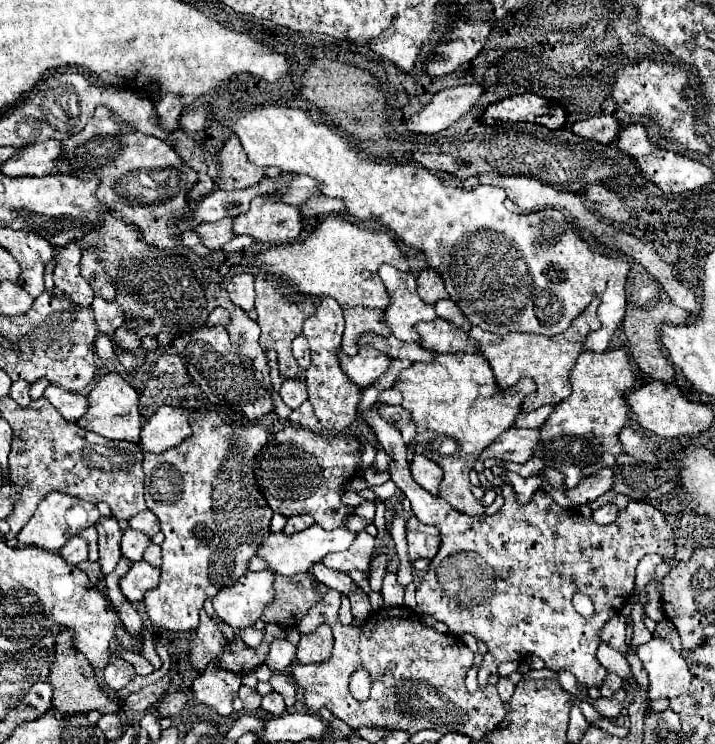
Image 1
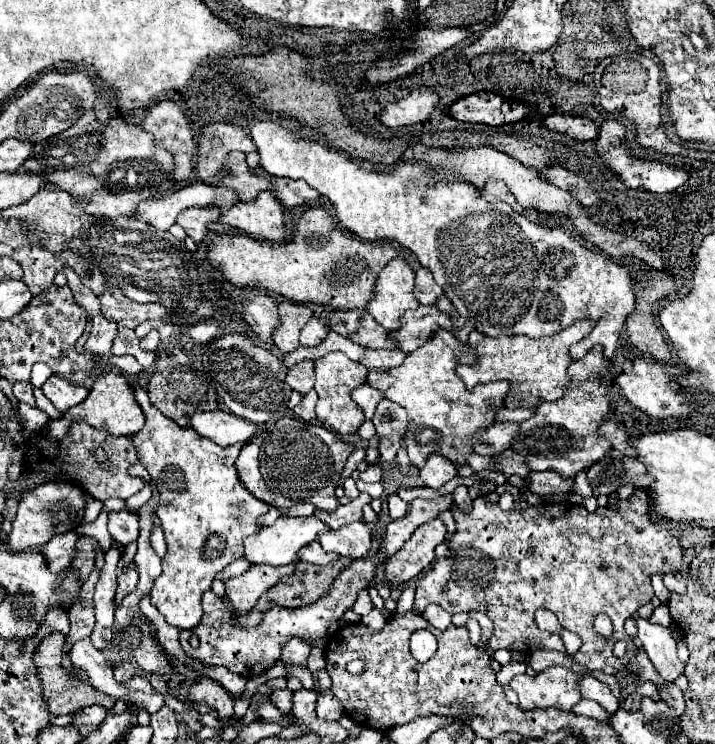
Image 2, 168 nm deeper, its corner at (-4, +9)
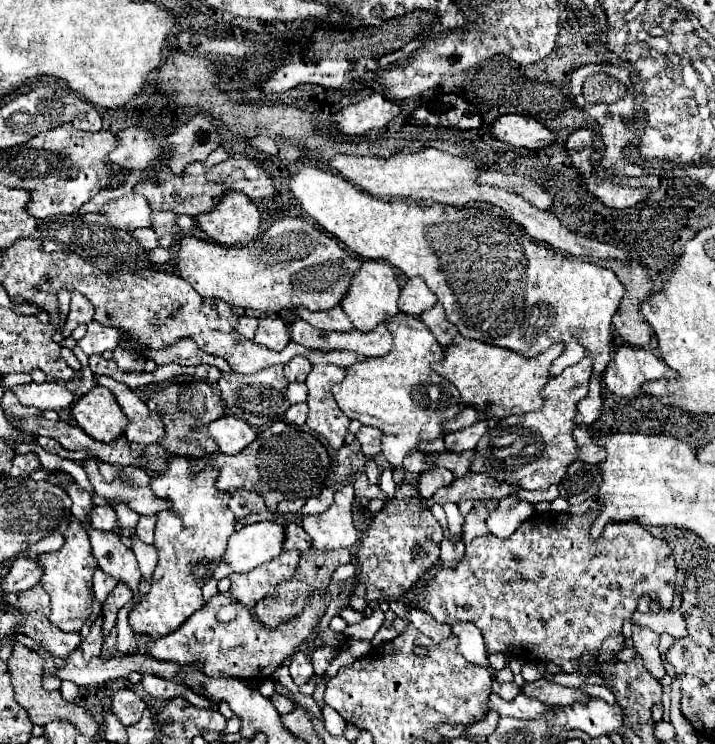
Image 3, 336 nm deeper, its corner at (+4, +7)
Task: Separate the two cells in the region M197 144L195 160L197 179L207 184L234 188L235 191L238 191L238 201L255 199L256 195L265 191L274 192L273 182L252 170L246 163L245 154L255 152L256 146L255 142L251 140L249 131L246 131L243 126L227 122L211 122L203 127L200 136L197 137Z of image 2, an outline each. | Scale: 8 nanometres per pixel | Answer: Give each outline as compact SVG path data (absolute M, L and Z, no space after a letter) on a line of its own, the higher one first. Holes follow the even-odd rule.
M211 122L203 127L197 144L195 175L207 184L216 184L221 177L229 177L231 151L242 151L242 154L256 151L249 131L227 122Z
M234 150L229 156L229 177L221 177L216 186L234 188L238 191L238 201L255 199L256 195L265 191L274 192L274 184L266 176L258 174L246 163L246 155Z

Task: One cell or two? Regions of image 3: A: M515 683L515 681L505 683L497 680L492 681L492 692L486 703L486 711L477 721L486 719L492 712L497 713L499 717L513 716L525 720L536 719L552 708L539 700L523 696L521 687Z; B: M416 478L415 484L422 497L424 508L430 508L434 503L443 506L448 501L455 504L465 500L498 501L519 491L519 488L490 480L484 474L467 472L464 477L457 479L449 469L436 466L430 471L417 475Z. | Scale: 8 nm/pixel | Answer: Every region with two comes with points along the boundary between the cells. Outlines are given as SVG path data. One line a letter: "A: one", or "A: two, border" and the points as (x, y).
A: two, border (491, 692), (507, 700), (511, 700), (517, 694), (521, 694)
B: two, border (456, 478), (448, 487), (442, 487), (431, 498), (422, 500)

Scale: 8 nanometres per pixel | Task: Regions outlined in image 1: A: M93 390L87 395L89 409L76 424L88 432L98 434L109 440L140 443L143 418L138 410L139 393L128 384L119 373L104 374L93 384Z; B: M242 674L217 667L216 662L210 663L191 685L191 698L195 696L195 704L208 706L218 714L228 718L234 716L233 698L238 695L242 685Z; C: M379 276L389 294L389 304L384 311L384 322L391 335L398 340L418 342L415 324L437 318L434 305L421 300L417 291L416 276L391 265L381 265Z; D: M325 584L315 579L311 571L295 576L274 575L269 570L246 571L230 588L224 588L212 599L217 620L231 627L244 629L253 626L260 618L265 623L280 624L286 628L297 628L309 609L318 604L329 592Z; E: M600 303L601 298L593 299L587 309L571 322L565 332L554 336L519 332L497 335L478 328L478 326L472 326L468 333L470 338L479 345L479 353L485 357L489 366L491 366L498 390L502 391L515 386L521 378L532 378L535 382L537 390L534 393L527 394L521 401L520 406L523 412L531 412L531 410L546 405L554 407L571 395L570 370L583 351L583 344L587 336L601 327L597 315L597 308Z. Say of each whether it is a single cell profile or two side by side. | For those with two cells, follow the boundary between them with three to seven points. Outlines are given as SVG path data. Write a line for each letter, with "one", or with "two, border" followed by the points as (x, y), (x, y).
A: one
B: one
C: one
D: two, border (274, 575), (274, 595), (262, 610), (260, 617)
E: one

